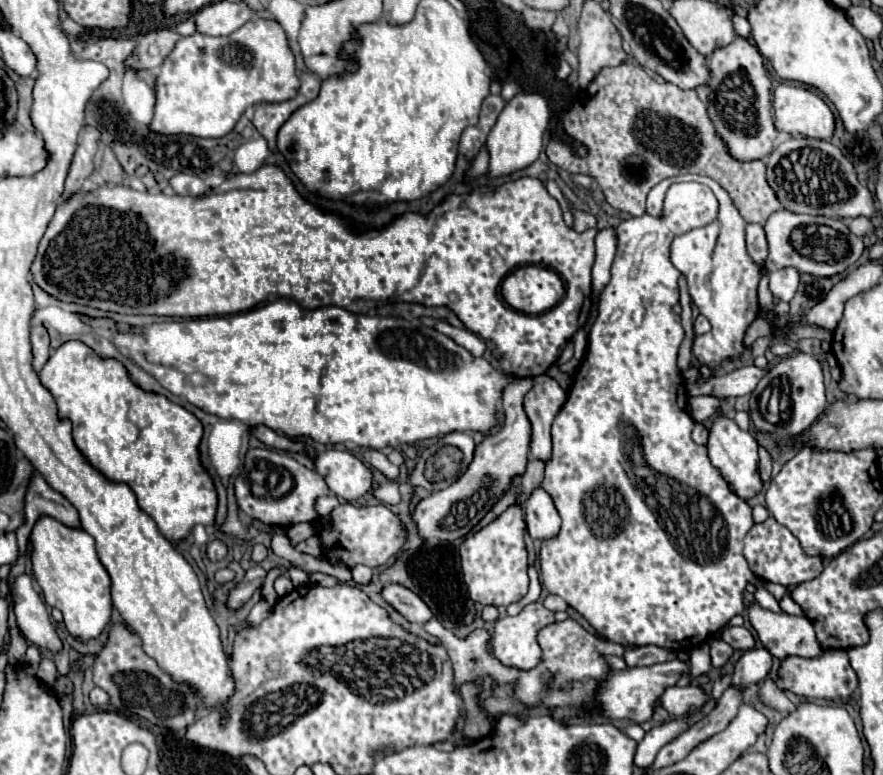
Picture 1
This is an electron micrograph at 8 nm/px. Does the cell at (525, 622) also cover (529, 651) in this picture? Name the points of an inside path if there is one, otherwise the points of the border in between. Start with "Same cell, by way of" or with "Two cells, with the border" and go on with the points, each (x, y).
Same cell, by way of (527, 651)

